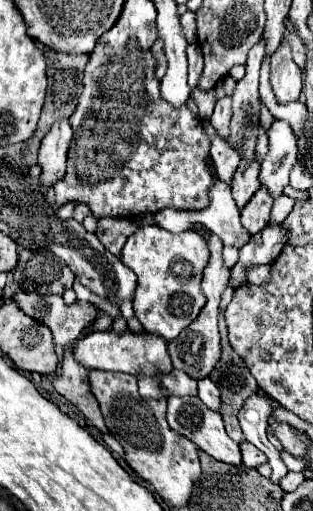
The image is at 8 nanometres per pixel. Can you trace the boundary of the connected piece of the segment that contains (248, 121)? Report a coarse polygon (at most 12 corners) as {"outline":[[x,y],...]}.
{"outline":[[265,43],[247,55],[233,93],[229,145],[255,155],[259,69]]}

